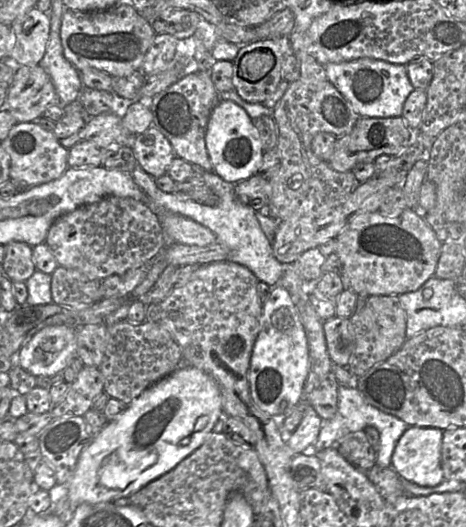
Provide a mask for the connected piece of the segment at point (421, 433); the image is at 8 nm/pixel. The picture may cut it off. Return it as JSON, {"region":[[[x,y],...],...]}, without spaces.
{"region":[[[409,426],[396,444],[392,468],[419,486],[434,487],[443,480],[441,467],[443,430]]]}

